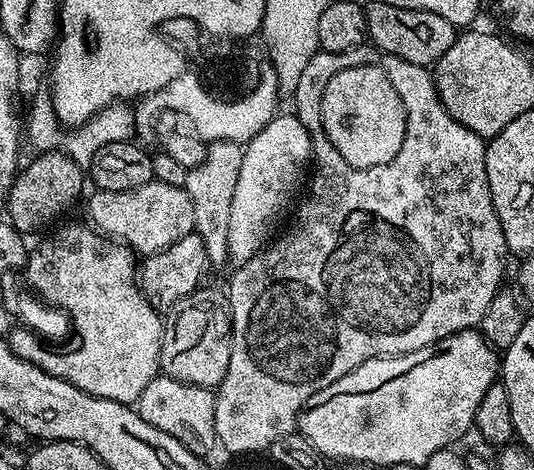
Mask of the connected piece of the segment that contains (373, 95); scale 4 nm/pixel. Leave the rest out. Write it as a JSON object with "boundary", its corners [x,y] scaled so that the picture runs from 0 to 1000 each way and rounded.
{"boundary":[[[682,136],[631,151],[625,166],[603,181],[599,215],[607,281],[652,351],[691,360],[738,340],[760,283],[760,236],[738,170],[713,143]]]}

